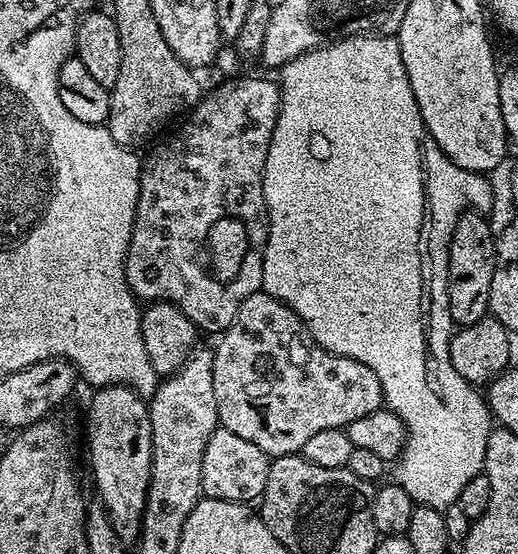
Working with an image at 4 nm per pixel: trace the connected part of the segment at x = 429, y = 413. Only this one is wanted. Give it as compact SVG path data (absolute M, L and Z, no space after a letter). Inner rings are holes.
M365 34L362 36L347 36L344 40L333 40L330 44L323 44L320 48L303 52L298 58L286 62L283 68L279 69L278 83L280 86L280 113L278 114L278 122L274 126L274 134L270 138L270 150L266 150L266 166L264 167L264 177L262 178L262 194L266 198L266 210L268 211L268 241L266 242L264 261L262 262L262 290L266 294L278 298L286 306L290 306L290 310L294 310L294 314L298 314L298 318L302 318L302 322L308 328L308 333L327 352L333 352L346 358L354 358L354 362L362 362L362 366L370 366L370 370L374 370L374 374L378 374L378 382L382 384L384 404L391 412L398 414L398 418L402 418L402 422L408 427L408 440L404 444L404 452L398 461L400 473L394 476L395 483L400 484L402 490L406 490L406 494L410 494L410 498L416 504L425 504L431 508L443 510L456 502L462 494L466 482L470 482L470 478L483 473L484 459L486 458L486 442L490 438L494 427L494 417L489 409L487 399L482 395L481 389L468 384L466 378L462 378L462 374L458 374L458 370L454 370L454 366L450 362L450 342L452 341L454 325L450 318L450 306L448 305L448 247L452 241L456 224L465 212L469 210L485 210L484 208L491 206L492 188L488 185L489 177L478 172L463 172L461 168L454 166L454 162L450 162L450 158L446 158L446 154L442 154L442 150L434 142L432 135L426 130L426 126L422 122L422 114L414 102L414 90L410 90L406 66L402 66L400 41L395 35Z

